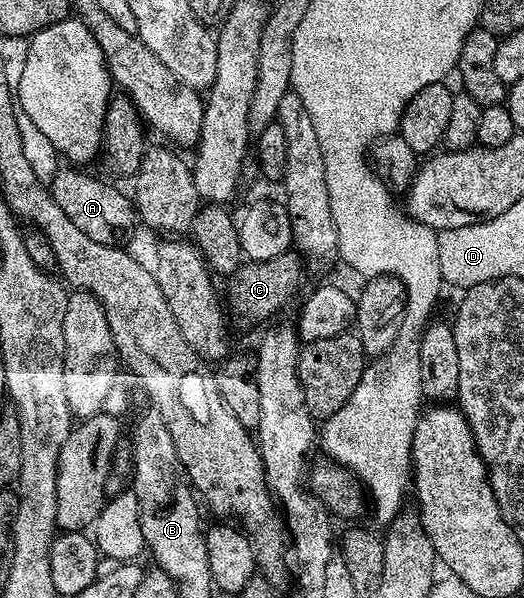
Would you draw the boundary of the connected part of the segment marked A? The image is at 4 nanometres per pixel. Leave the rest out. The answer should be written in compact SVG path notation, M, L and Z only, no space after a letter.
M60 167L53 175L49 188L57 207L61 207L61 211L65 211L65 215L69 215L72 223L82 233L89 235L89 239L106 245L122 246L123 240L134 231L135 225L137 226L137 214L132 198L95 177L89 177L79 169L82 168Z

